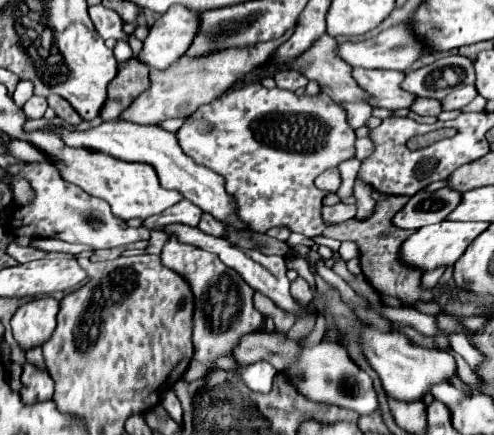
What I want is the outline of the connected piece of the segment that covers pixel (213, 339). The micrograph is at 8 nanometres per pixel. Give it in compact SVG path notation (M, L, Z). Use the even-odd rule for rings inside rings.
M170 237L162 247L162 263L172 271L180 273L188 279L194 297L196 297L196 311L194 311L194 359L196 361L214 361L222 355L230 355L232 347L238 343L240 337L248 333L256 333L262 325L262 315L254 307L254 291L250 285L236 273L230 271L214 253L208 253L198 247L182 245L178 239Z

